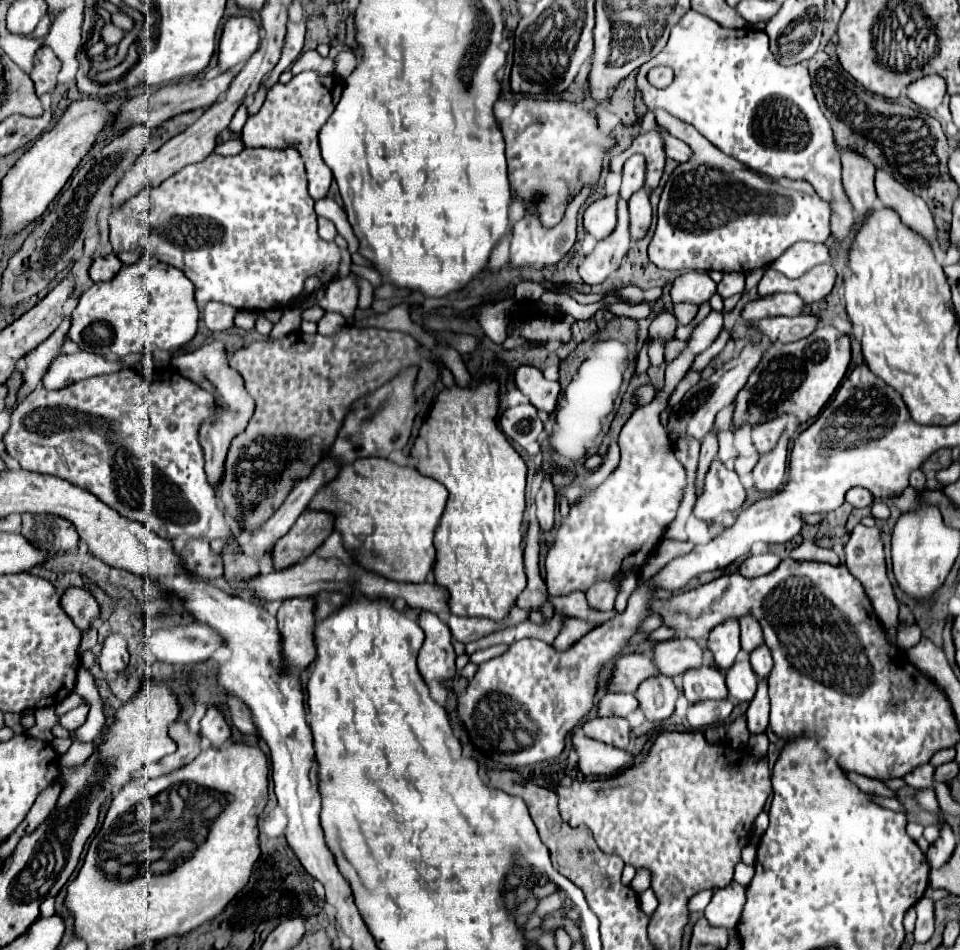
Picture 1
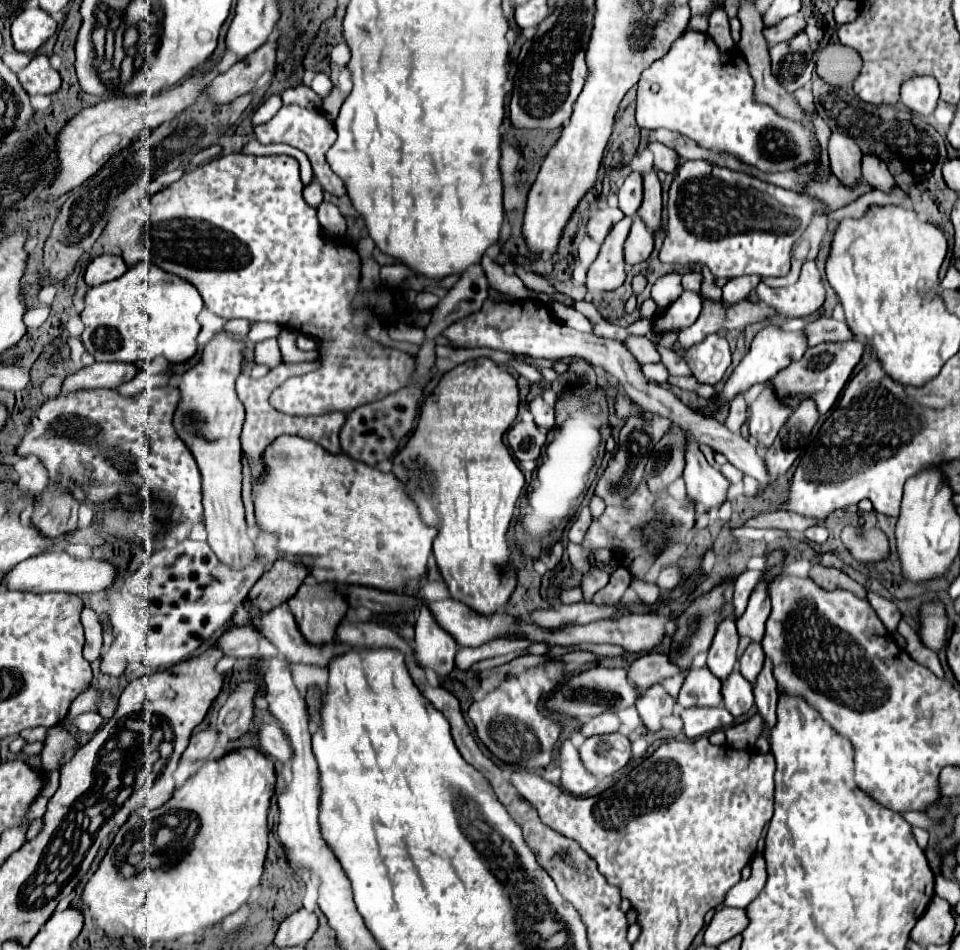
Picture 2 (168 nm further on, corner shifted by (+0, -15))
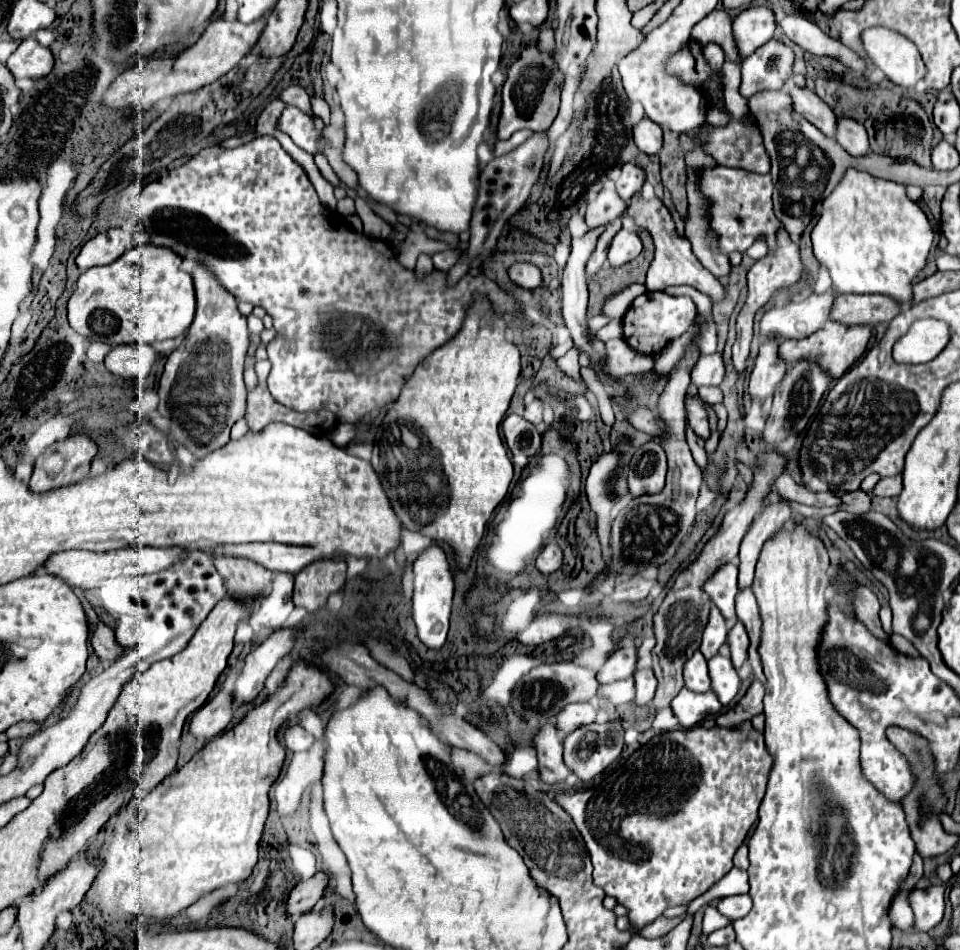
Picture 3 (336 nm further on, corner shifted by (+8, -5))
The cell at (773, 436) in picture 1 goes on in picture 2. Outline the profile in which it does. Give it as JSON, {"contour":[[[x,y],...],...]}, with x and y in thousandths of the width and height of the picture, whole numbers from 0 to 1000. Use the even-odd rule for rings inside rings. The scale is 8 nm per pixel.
{"contour":[[[802,401],[798,403],[792,418],[783,424],[783,437],[781,437],[781,458],[802,471],[806,466],[810,454],[823,439],[823,428],[815,424],[815,420],[808,420],[806,407],[802,407]]]}

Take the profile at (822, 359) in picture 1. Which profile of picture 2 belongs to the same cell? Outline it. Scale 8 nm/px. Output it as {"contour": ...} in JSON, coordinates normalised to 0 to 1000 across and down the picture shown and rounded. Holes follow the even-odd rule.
{"contour":[[[894,357],[879,359],[879,361],[856,361],[856,363],[844,365],[833,380],[823,382],[821,386],[817,386],[804,399],[804,405],[810,414],[810,418],[817,424],[821,424],[823,428],[831,428],[831,424],[838,418],[848,418],[848,422],[852,426],[852,433],[858,437],[869,426],[869,422],[873,420],[873,416],[879,409],[883,397],[888,395],[890,386],[898,378],[898,372],[900,372],[900,361],[894,359]]]}

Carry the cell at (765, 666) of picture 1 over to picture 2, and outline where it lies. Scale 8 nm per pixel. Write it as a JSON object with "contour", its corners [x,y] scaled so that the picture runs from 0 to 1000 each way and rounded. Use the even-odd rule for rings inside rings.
{"contour":[[[781,677],[777,681],[777,685],[771,692],[771,708],[775,711],[775,715],[779,715],[781,719],[785,719],[785,715],[790,713],[790,706],[794,704],[796,698],[796,685],[792,677]]]}

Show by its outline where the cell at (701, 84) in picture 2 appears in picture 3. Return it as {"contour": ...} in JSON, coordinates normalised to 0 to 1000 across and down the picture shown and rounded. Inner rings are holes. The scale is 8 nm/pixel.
{"contour":[[[719,41],[717,47],[710,47],[710,52],[706,52],[706,56],[700,56],[694,62],[692,73],[694,77],[702,79],[706,85],[713,85],[715,89],[725,92],[735,104],[735,108],[740,108],[742,113],[746,113],[748,117],[756,119],[763,125],[763,119],[756,115],[756,108],[754,108],[754,92],[748,79],[733,62],[731,47],[727,43]]]}

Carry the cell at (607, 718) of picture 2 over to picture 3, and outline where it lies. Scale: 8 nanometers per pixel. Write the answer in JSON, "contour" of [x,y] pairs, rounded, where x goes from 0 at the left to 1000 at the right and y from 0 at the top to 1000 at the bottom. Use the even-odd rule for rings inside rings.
{"contour":[[[594,740],[594,742],[590,742],[590,746],[585,746],[579,753],[579,757],[581,757],[579,765],[581,765],[581,769],[588,769],[592,774],[602,765],[619,761],[621,753],[623,753],[623,748],[615,740]]]}

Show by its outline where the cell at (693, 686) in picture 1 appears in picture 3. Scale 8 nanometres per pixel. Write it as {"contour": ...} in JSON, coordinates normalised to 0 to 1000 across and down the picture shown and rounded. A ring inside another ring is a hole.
{"contour":[[[725,685],[713,700],[713,723],[725,729],[740,727],[740,713],[738,713],[738,700],[729,685]]]}

